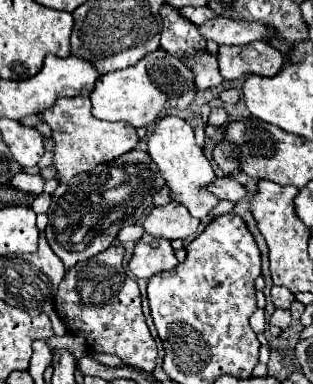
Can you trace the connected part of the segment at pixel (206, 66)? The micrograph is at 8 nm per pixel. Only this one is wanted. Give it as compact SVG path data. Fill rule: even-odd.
M207 51L197 55L195 59L189 59L189 63L185 63L185 65L193 69L195 85L199 87L199 91L217 87L223 81L223 77L219 75L219 69L217 69L217 59L213 55L209 55Z

